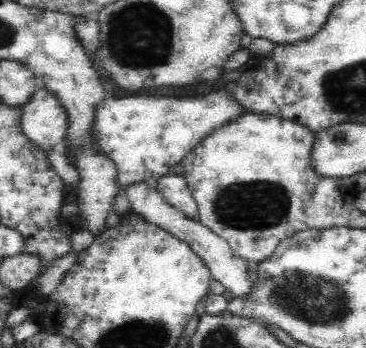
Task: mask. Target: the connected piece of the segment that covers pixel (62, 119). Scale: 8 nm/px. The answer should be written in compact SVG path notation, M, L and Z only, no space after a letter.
M39 84L21 110L20 127L27 139L46 152L60 148L68 130L68 114L54 92Z

